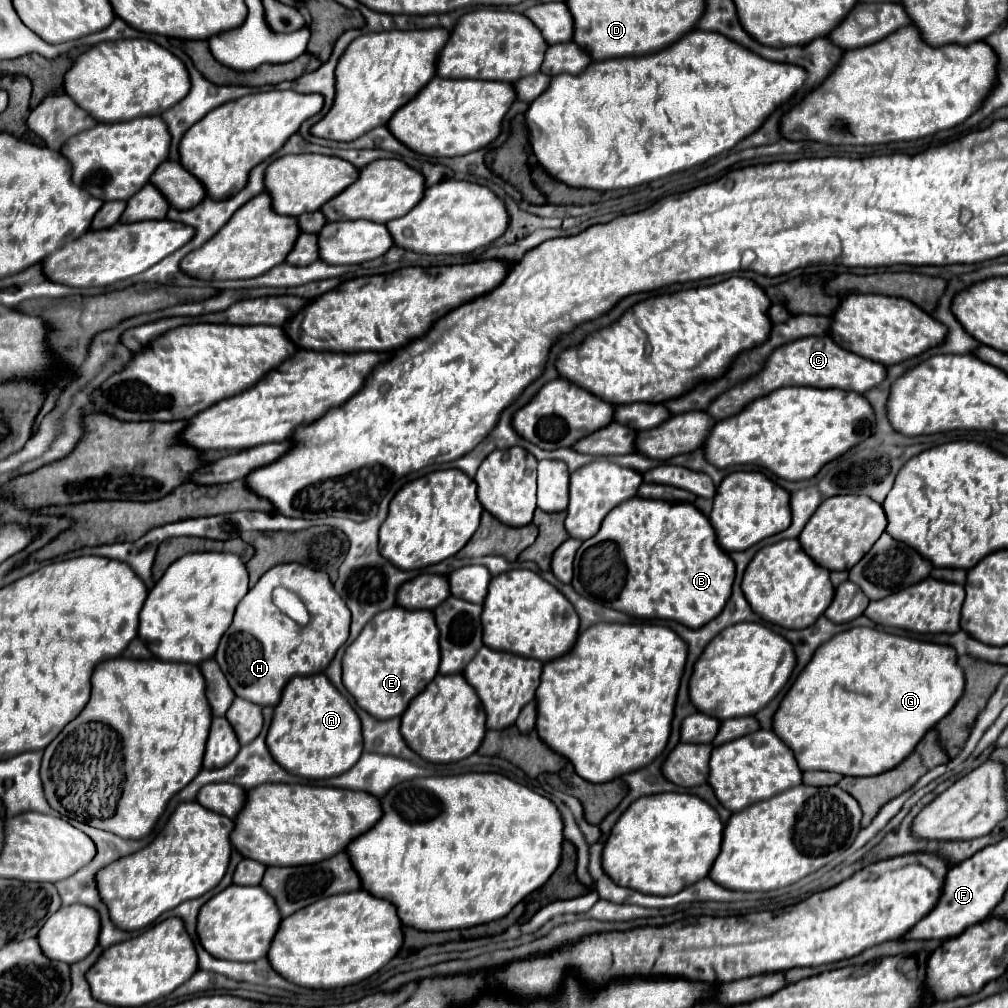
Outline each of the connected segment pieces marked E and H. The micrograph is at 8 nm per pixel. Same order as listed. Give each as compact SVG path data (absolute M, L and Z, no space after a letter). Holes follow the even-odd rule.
M393 606L391 610L379 612L361 630L357 640L345 650L343 656L343 686L355 698L357 706L373 718L395 718L405 712L409 702L423 692L423 688L435 678L439 670L439 630L431 610L403 610Z
M295 562L279 564L267 570L243 596L233 624L221 638L215 660L237 696L259 706L277 706L281 690L293 676L319 674L329 666L335 652L349 638L349 624L351 612L323 570L313 570ZM277 586L289 588L303 600L311 614L311 622L307 626L295 624L275 608L271 592Z

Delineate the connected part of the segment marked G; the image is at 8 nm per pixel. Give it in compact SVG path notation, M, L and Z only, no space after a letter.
M867 626L851 628L817 648L773 714L773 732L791 748L801 770L877 776L903 762L925 732L951 712L963 694L963 684L963 670L951 646L893 636Z

